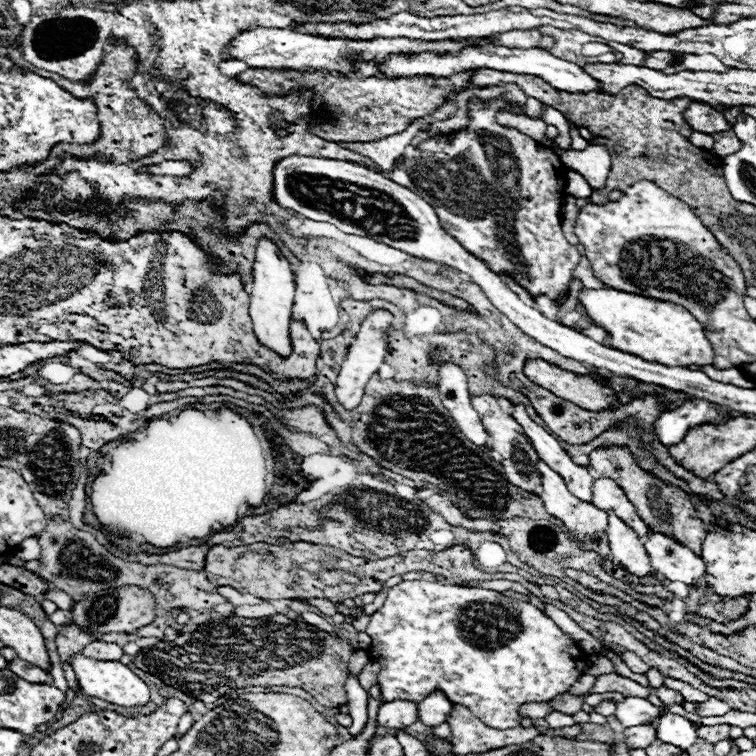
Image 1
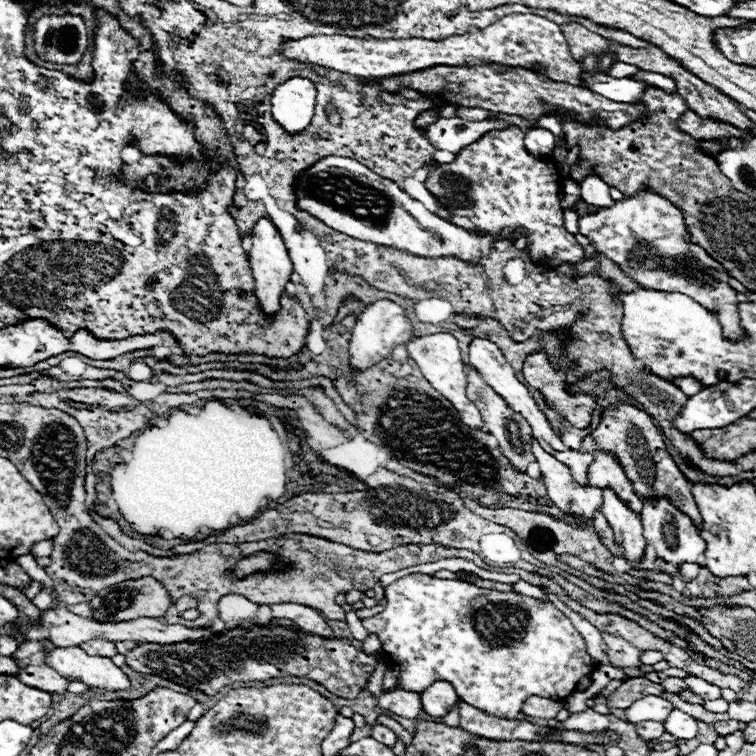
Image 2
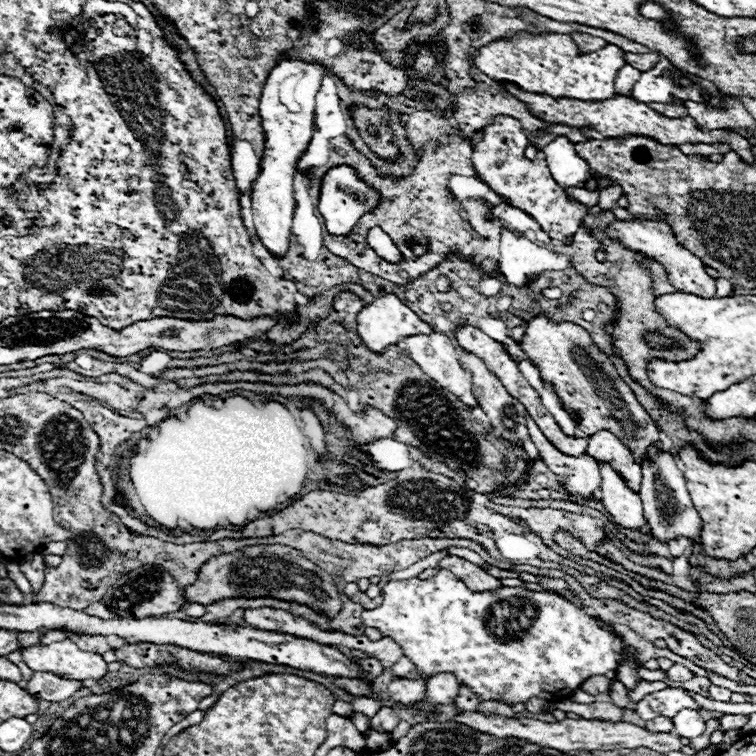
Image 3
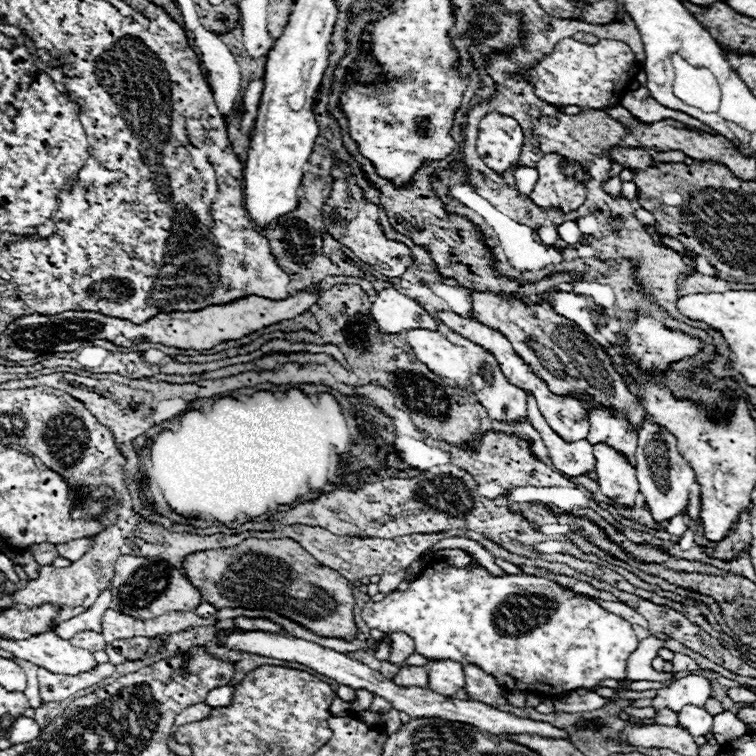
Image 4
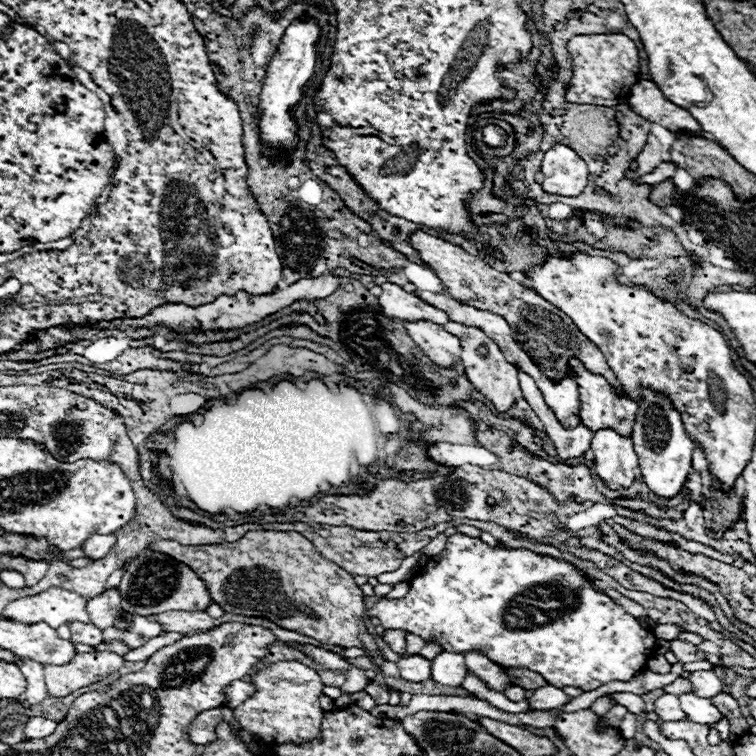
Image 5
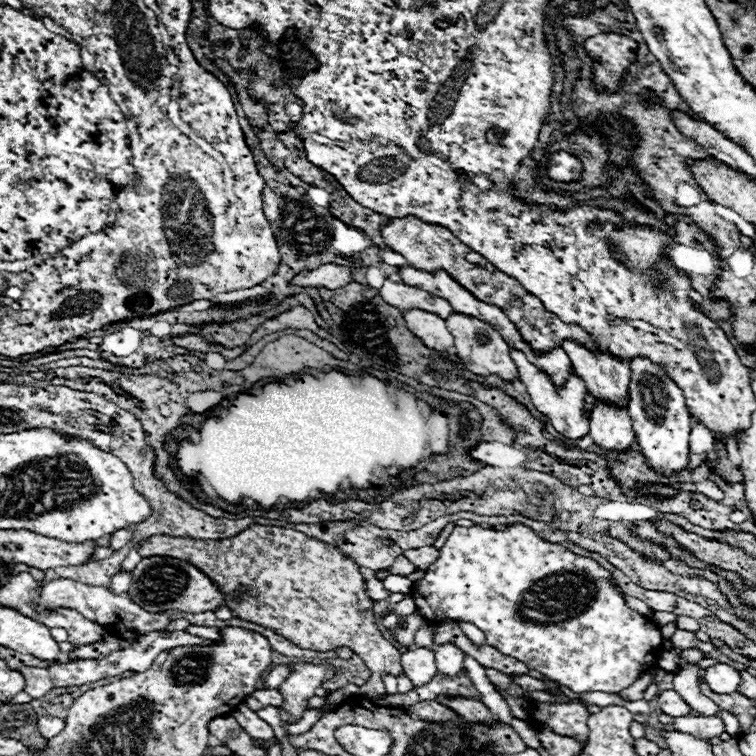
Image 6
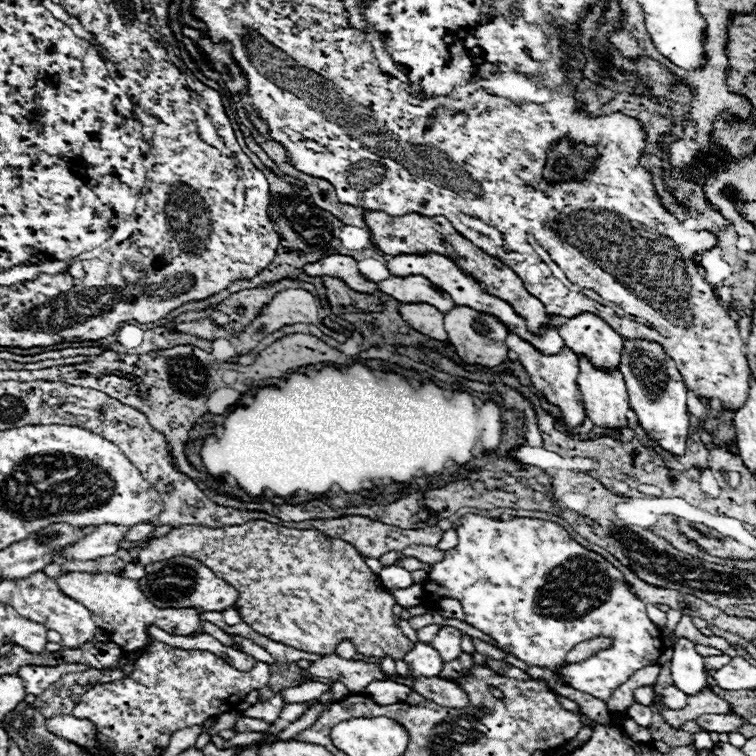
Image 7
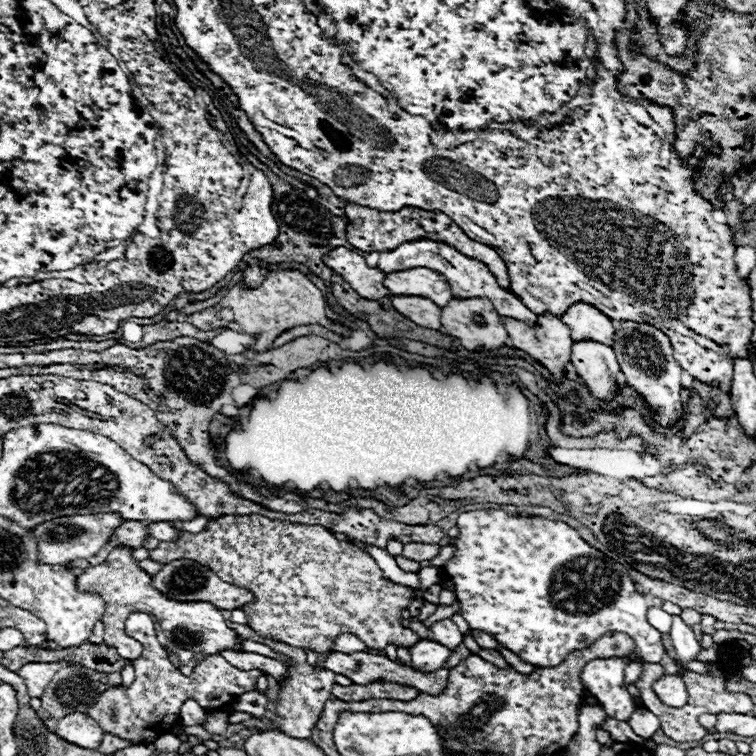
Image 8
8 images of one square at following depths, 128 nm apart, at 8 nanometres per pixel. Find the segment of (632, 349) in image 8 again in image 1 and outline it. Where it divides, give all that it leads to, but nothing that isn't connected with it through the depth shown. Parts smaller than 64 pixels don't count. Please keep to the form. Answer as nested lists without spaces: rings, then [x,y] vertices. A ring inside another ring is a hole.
[[[648,530],[644,546],[648,550],[652,568],[664,572],[666,580],[694,584],[694,578],[702,578],[704,560],[696,556],[688,546],[676,542],[672,536],[654,534]]]

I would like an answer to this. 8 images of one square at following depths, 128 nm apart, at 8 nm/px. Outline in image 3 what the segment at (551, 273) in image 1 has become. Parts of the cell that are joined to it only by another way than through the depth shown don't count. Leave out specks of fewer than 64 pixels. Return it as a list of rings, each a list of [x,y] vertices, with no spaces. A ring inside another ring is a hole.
[[[500,114],[492,118],[492,124],[484,126],[482,132],[484,136],[478,144],[474,144],[474,154],[472,154],[472,164],[478,176],[494,192],[506,196],[514,206],[526,210],[540,224],[540,228],[546,234],[550,234],[550,238],[566,242],[566,238],[574,234],[576,228],[580,226],[586,214],[586,206],[574,206],[566,190],[554,182],[544,158],[536,160],[524,158],[524,148],[528,146],[528,138],[522,130],[520,120]]]

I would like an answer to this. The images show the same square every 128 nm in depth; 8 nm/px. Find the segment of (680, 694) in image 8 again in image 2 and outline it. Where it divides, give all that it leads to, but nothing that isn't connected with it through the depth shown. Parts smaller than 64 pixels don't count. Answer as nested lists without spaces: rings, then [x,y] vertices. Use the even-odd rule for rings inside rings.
[[[640,722],[640,724],[636,724],[636,732],[640,734],[640,738],[644,738],[644,740],[656,740],[656,738],[660,738],[666,730],[664,730],[664,724],[662,722]]]

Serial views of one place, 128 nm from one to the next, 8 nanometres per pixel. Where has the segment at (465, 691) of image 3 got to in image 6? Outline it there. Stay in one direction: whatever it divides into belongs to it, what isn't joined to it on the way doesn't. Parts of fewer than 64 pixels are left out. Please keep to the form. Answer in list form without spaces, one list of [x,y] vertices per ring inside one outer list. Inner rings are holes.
[[[460,620],[460,628],[462,628],[462,632],[464,632],[464,634],[474,642],[474,644],[484,644],[484,642],[486,642],[486,640],[484,640],[482,630],[478,630],[474,624]]]

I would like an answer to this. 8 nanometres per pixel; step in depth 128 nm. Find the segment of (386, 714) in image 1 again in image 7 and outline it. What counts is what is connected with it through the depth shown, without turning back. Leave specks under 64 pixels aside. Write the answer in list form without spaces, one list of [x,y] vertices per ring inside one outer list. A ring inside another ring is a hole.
[[[424,642],[414,644],[414,648],[404,656],[404,660],[410,666],[410,676],[438,676],[444,666],[438,650]],[[372,682],[364,694],[368,694],[374,702],[380,704],[388,704],[388,702],[400,702],[406,698],[408,688],[402,688],[400,684],[392,684],[392,682]]]

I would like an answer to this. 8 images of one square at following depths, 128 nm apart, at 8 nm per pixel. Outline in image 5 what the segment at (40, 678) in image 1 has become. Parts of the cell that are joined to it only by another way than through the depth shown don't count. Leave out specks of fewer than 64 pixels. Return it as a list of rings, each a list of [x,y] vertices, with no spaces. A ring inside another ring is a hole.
[[[90,652],[90,654],[76,654],[64,666],[44,666],[44,678],[48,686],[48,694],[62,698],[72,694],[78,688],[90,686],[100,682],[102,678],[110,676],[112,672],[126,666],[124,656],[114,652]]]

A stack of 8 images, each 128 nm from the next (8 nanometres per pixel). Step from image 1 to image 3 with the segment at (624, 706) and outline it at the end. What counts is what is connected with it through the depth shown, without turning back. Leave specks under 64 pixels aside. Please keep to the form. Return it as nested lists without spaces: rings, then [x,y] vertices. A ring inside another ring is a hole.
[[[664,688],[664,690],[658,690],[658,692],[644,696],[638,702],[636,712],[640,714],[642,720],[652,720],[656,716],[674,718],[674,714],[678,714],[678,710],[694,708],[694,706],[700,710],[700,706],[694,702],[694,698],[688,694],[688,690],[684,690],[684,688]]]

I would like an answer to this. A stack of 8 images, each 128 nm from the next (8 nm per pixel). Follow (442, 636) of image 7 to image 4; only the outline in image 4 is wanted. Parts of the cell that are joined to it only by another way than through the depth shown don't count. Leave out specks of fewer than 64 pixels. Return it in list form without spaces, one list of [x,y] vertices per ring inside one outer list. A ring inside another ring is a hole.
[[[432,660],[426,664],[428,670],[428,688],[444,694],[454,696],[460,688],[464,688],[464,670],[462,664],[452,660]]]

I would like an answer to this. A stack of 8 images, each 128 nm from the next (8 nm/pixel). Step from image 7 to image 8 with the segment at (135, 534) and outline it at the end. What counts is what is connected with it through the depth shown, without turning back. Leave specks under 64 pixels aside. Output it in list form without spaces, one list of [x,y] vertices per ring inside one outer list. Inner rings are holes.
[[[152,522],[152,524],[148,524],[148,528],[150,528],[152,536],[158,538],[160,542],[176,542],[176,540],[180,540],[180,536],[184,532],[184,530],[170,526],[168,522]]]

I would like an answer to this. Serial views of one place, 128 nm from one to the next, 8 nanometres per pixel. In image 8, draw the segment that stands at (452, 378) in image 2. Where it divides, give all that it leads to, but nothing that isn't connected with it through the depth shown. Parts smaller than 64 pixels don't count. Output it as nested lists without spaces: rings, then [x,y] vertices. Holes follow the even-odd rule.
[[[390,296],[392,306],[400,310],[406,318],[412,318],[418,326],[428,326],[430,330],[440,330],[440,306],[424,296]]]

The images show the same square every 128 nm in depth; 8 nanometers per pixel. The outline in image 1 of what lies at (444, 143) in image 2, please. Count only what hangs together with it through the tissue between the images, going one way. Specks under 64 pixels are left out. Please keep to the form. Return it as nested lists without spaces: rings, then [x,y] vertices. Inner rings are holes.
[[[414,122],[408,126],[408,130],[386,136],[382,140],[376,142],[340,142],[342,146],[348,146],[350,150],[356,150],[364,156],[370,156],[376,164],[380,164],[382,168],[390,168],[392,162],[404,152],[404,148],[410,144],[410,140],[418,134],[418,130],[422,128],[422,122]]]

